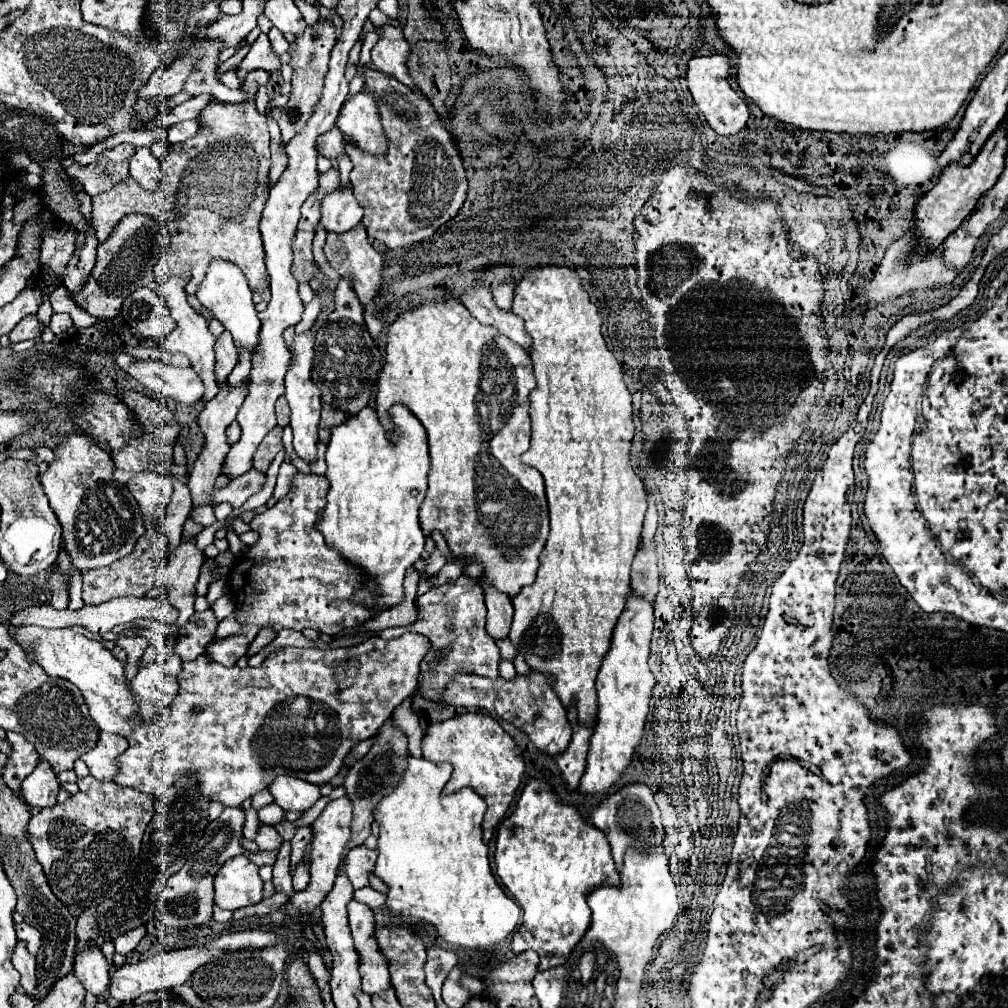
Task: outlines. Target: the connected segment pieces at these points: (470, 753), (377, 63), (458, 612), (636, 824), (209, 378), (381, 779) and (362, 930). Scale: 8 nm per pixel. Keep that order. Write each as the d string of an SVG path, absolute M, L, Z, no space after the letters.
M465 712L445 722L429 726L421 740L421 750L425 760L431 760L435 764L443 762L453 764L453 774L449 784L445 786L445 794L469 786L479 796L483 796L483 800L487 802L487 814L483 820L483 840L489 842L497 824L509 810L509 804L525 772L525 762L521 758L521 750L515 744L515 740L489 714Z
M383 24L379 32L379 40L371 50L371 64L373 68L395 76L399 82L409 84L411 88L417 90L415 82L409 76L409 70L405 66L405 60L409 56L409 44L403 38L401 28L393 24Z
M467 574L459 576L455 582L437 586L419 598L419 620L411 624L411 630L427 636L433 644L431 654L425 656L421 664L419 674L419 686L421 694L429 700L439 702L439 696L445 688L445 684L455 676L463 672L475 672L479 676L497 678L499 670L499 648L491 636L487 636L485 630L485 600L483 600L483 588L477 580L469 578Z
M635 782L635 784L627 784L623 786L621 790L609 794L607 798L603 798L591 812L591 820L597 828L601 828L611 844L611 850L613 850L613 858L615 858L615 866L621 868L623 866L623 856L625 856L625 850L629 846L635 846L635 848L641 848L641 850L647 850L647 848L657 848L657 844L661 844L663 840L663 824L661 824L661 814L659 814L659 808L653 800L653 792L641 784L641 782Z
M183 272L181 276L173 276L171 280L167 280L165 284L159 286L159 290L163 292L165 302L167 302L169 310L171 310L171 316L173 316L173 320L177 322L175 332L171 332L171 334L165 338L161 350L163 350L163 354L185 354L185 356L189 358L191 368L193 368L193 370L201 376L201 380L203 380L205 394L203 394L203 398L201 398L201 404L205 404L205 402L209 402L209 400L219 392L217 380L215 380L215 370L213 370L213 368L215 368L215 350L213 350L213 346L215 346L215 336L209 332L207 320L205 320L203 316L199 316L199 314L187 304L187 296L185 296L185 290L183 290L183 286L185 286L185 276L187 276L187 274L189 274L189 272Z
M387 720L379 728L379 734L375 736L373 748L349 768L349 774L345 778L345 790L347 790L347 796L353 802L353 822L351 822L351 840L347 844L347 848L345 848L345 852L343 852L341 864L343 864L345 856L347 856L347 852L351 848L355 848L355 846L361 846L365 842L365 838L371 834L371 828L369 828L371 822L373 822L371 812L373 812L375 804L379 804L379 800L397 784L397 778L403 774L407 756L409 756L409 750L407 750L405 734L395 730L393 722Z
M357 900L347 904L349 910L349 926L355 940L355 950L359 954L359 974L361 988L367 994L381 992L391 986L387 958L379 952L379 944L375 940L375 914L373 910Z

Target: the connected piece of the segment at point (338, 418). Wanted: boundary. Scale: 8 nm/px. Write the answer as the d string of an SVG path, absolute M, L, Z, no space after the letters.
M323 404L323 410L321 410L321 422L319 422L319 440L323 442L329 442L329 436L331 436L331 428L335 424L341 424L345 420L345 414L337 408L333 408L331 404Z

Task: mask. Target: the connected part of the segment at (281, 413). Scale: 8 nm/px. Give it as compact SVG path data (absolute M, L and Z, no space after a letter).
M283 396L275 404L275 412L277 424L279 426L287 426L289 424L289 406L287 406L287 400Z

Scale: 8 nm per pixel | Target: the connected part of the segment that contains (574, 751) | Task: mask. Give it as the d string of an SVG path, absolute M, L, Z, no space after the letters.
M571 704L571 708L569 708L569 720L573 724L573 738L571 738L571 744L567 746L567 750L555 756L555 762L557 762L559 770L563 772L563 778L569 784L569 790L575 790L585 772L585 760L587 760L589 738L593 734L593 728L579 724L575 704Z

